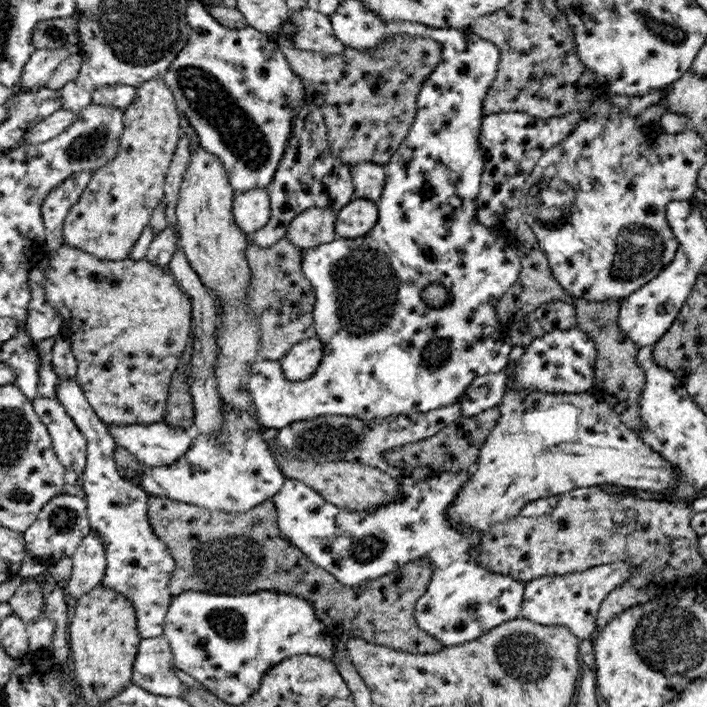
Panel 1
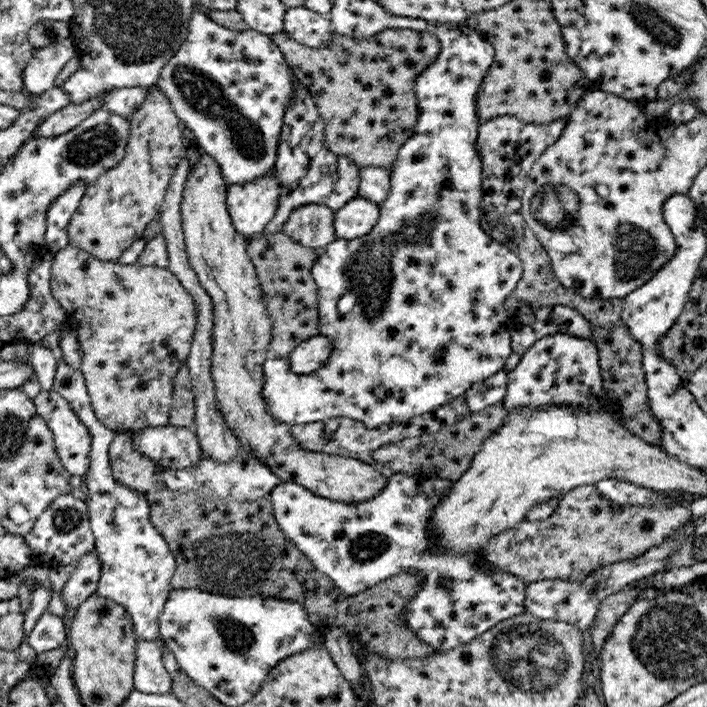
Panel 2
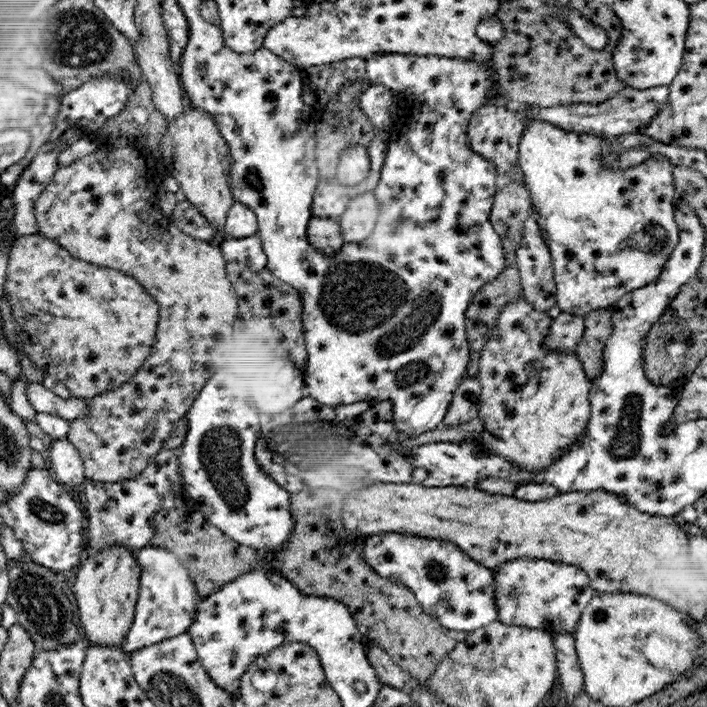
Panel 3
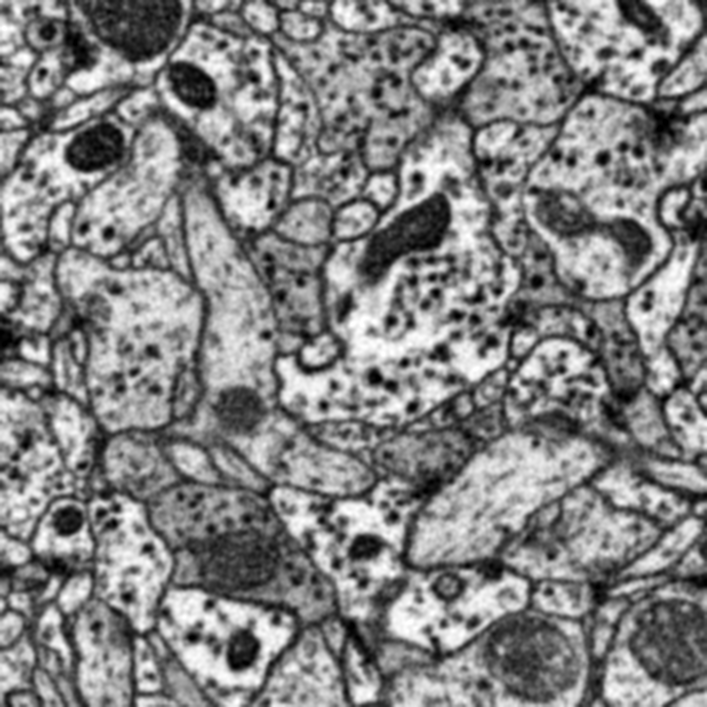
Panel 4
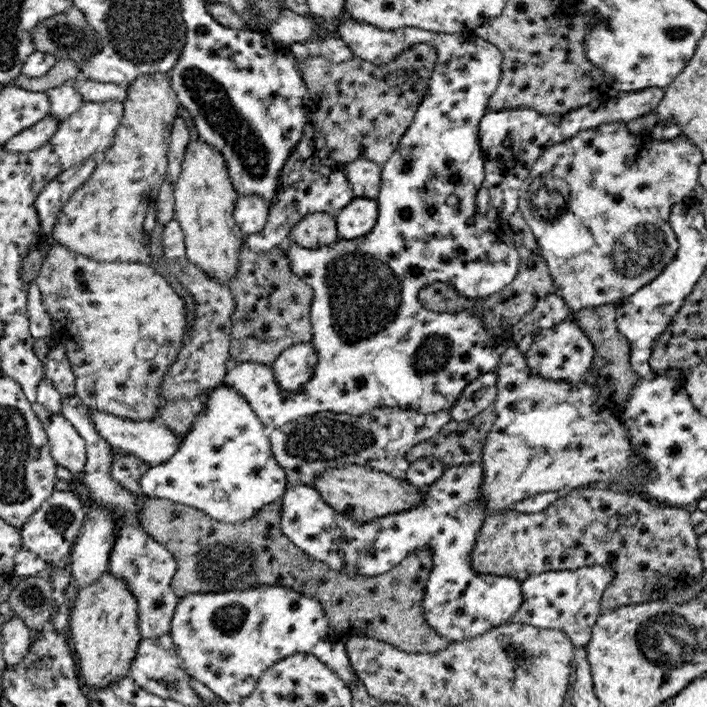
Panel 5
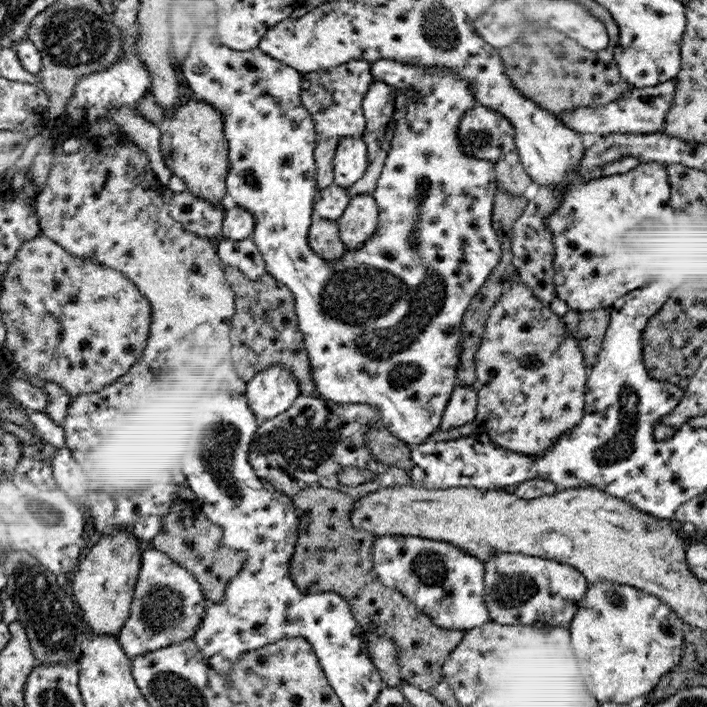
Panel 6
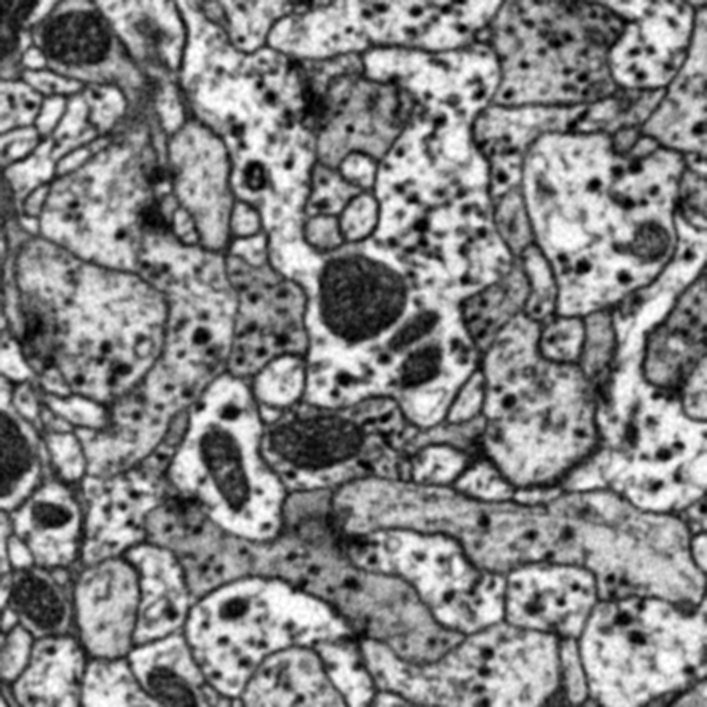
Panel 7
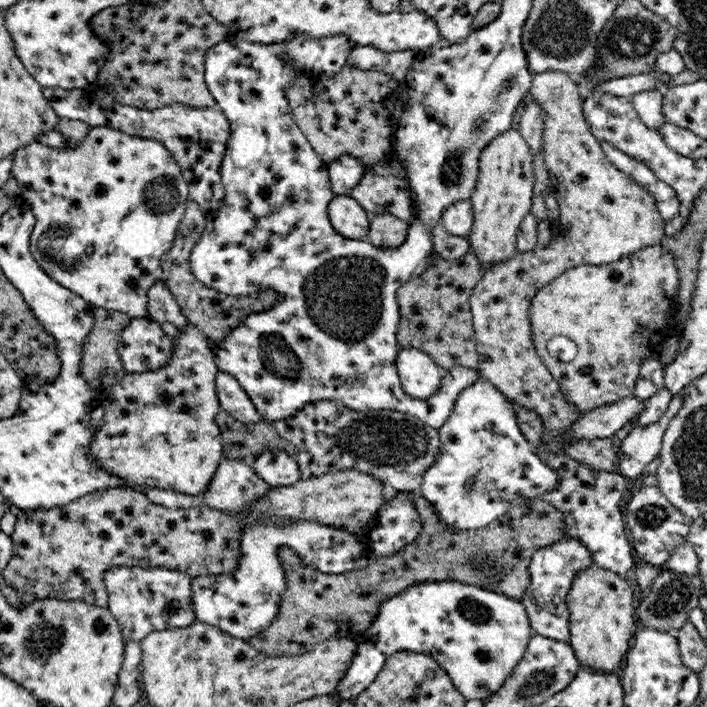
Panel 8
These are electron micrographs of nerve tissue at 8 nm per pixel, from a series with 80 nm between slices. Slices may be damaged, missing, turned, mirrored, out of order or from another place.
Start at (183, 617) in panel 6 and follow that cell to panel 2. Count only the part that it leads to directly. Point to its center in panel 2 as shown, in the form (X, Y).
(137, 564)

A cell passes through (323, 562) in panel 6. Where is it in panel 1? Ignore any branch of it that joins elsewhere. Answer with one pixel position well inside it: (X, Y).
(215, 553)

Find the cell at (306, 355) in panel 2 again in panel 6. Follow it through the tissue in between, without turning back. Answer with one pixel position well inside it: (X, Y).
(273, 392)

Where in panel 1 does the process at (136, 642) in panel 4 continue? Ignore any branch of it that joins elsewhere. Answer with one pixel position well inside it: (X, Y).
(152, 670)

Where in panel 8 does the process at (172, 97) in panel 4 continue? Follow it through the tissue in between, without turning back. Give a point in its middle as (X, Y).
(338, 313)

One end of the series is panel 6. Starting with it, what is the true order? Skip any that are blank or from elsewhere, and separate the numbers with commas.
6, 3, 7, 8, 5, 1, 2, 4

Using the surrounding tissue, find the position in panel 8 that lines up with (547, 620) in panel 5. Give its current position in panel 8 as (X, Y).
(159, 620)

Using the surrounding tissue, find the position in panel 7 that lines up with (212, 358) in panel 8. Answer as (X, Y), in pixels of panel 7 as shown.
(494, 358)

